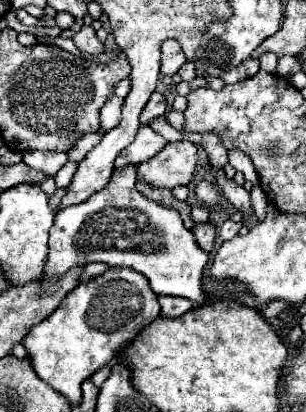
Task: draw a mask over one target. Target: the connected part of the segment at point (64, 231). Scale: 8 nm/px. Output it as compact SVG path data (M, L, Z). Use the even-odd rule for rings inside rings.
M129 164L115 172L117 174L111 182L87 202L57 210L49 232L49 256L41 286L53 286L53 282L75 266L105 262L107 266L127 266L143 274L155 294L181 296L193 302L203 300L205 294L201 288L201 272L209 260L209 254L197 246L193 234L183 226L177 210L159 206L135 190L135 166ZM123 210L137 210L141 214L119 214Z

